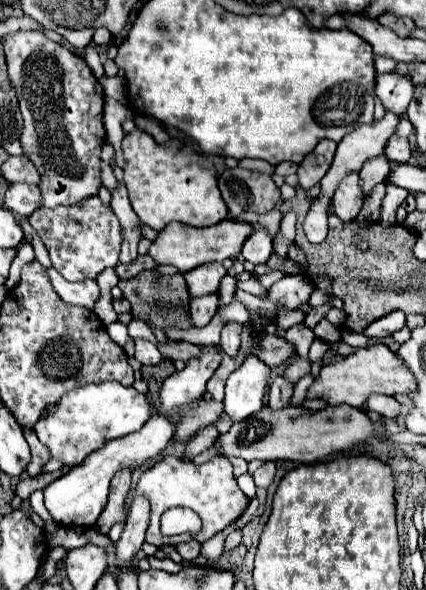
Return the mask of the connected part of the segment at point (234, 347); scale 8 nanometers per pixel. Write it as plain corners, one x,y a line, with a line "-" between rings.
228,321
224,323
222,327
222,341
220,341
220,347
230,355
238,355
238,349
240,349
240,333
242,333
242,325
236,323
236,321

